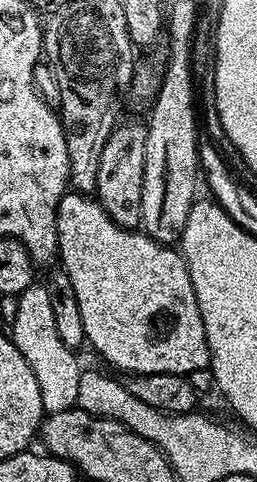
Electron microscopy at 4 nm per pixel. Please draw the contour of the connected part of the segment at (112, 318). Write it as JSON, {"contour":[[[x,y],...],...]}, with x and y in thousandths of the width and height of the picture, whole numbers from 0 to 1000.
{"contour":[[[292,394],[249,400],[249,409],[218,421],[218,510],[226,517],[230,554],[272,577],[272,593],[288,593],[288,618],[304,618],[304,643],[319,651],[319,676],[327,678],[331,707],[409,747],[455,763],[455,774],[479,776],[751,776],[774,763],[805,766],[817,749],[809,743],[809,712],[802,710],[802,685],[786,676],[786,651],[770,643],[770,618],[755,610],[755,593],[739,585],[732,554],[712,529],[681,512],[623,506],[599,494],[584,494],[556,477],[518,477],[459,469],[412,444],[370,405],[331,402]]]}

